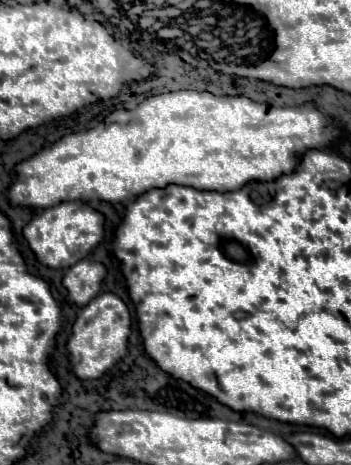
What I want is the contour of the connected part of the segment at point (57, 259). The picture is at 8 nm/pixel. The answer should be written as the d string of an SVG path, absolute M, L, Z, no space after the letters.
M64 201L56 207L46 207L40 215L36 215L26 227L24 237L30 243L30 249L36 253L42 265L64 269L72 267L80 259L88 257L88 253L102 241L104 237L104 215L96 211L90 203L84 201Z

